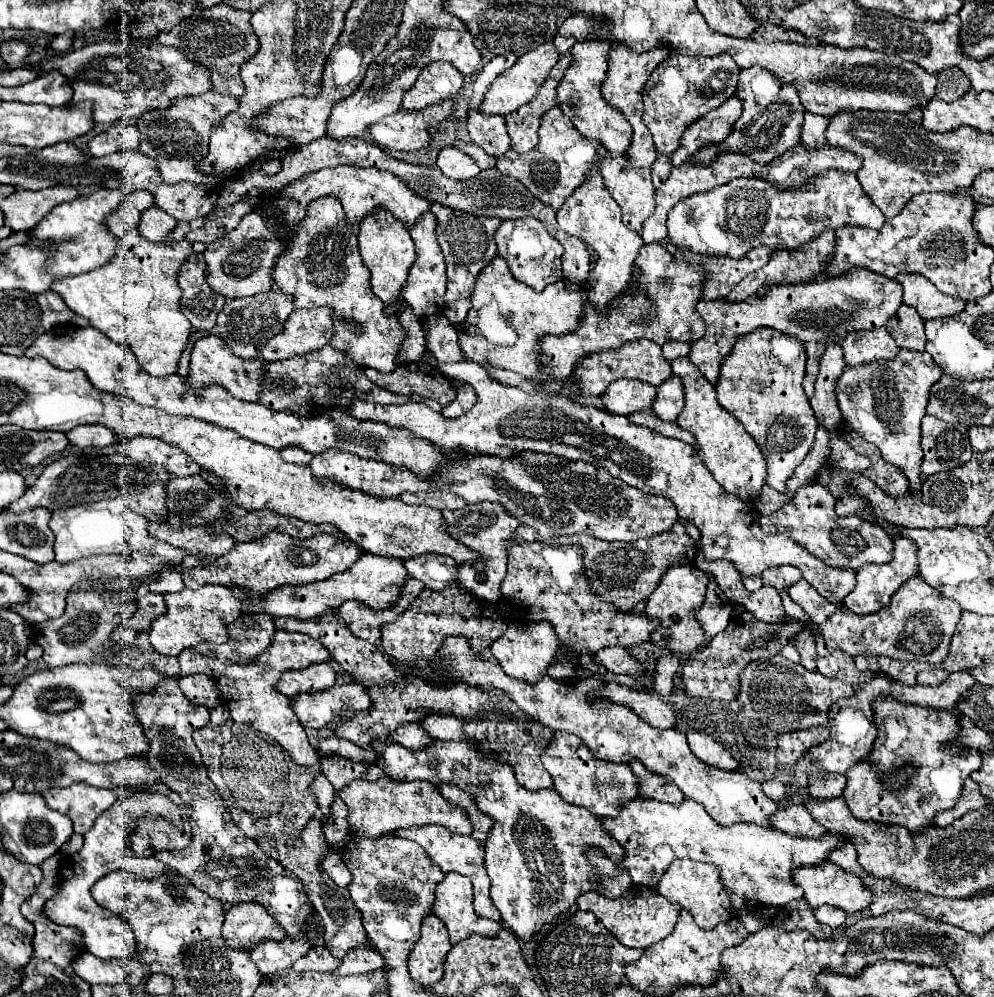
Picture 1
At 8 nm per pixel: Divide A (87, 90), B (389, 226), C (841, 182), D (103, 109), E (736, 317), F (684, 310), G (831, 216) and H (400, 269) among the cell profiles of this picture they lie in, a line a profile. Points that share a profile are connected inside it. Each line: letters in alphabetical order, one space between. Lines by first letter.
A D
B H
C G
E
F

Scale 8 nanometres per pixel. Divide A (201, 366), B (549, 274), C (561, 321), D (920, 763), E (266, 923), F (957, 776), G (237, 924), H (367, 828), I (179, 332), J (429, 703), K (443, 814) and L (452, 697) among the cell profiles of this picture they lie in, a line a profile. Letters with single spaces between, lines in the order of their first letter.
A
B
C
D F
E G
H K
I
J L

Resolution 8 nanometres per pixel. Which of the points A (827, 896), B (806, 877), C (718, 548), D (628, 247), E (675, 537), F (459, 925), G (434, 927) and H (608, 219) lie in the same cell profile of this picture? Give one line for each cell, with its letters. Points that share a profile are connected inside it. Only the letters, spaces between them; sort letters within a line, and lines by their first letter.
A B
C
D H
E
F
G

